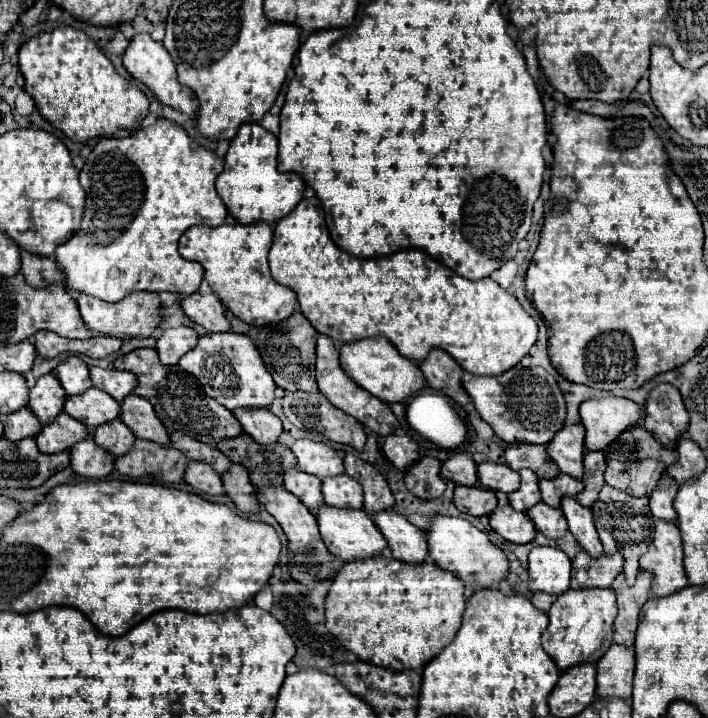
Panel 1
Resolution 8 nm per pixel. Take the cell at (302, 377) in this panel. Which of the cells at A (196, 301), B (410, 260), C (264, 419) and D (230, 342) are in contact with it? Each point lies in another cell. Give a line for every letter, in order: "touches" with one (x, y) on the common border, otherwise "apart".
A: touches (227, 319)
B: touches (309, 322)
C: apart
D: touches (259, 354)

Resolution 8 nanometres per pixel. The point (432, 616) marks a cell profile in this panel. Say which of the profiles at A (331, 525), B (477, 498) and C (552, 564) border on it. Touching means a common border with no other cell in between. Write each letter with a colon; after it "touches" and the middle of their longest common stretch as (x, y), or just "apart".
A: touches (364, 558)
B: apart
C: apart

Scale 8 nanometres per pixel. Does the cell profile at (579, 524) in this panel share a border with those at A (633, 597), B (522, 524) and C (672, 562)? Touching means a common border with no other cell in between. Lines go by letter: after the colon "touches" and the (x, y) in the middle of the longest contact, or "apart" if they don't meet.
A: apart
B: apart
C: apart

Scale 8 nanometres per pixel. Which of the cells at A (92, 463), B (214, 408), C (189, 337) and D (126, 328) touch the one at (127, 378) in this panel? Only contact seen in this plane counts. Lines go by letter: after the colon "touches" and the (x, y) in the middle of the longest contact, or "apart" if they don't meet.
A: apart
B: touches (129, 372)
C: apart
D: apart

